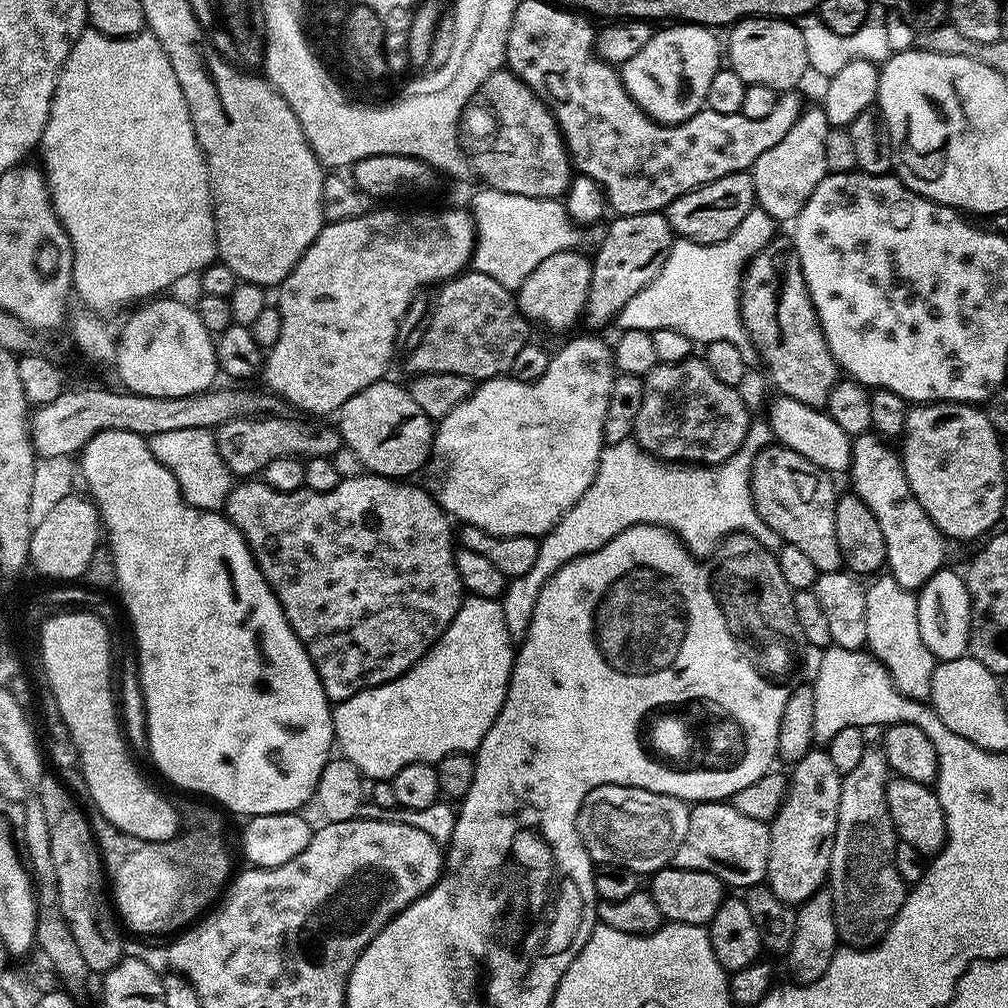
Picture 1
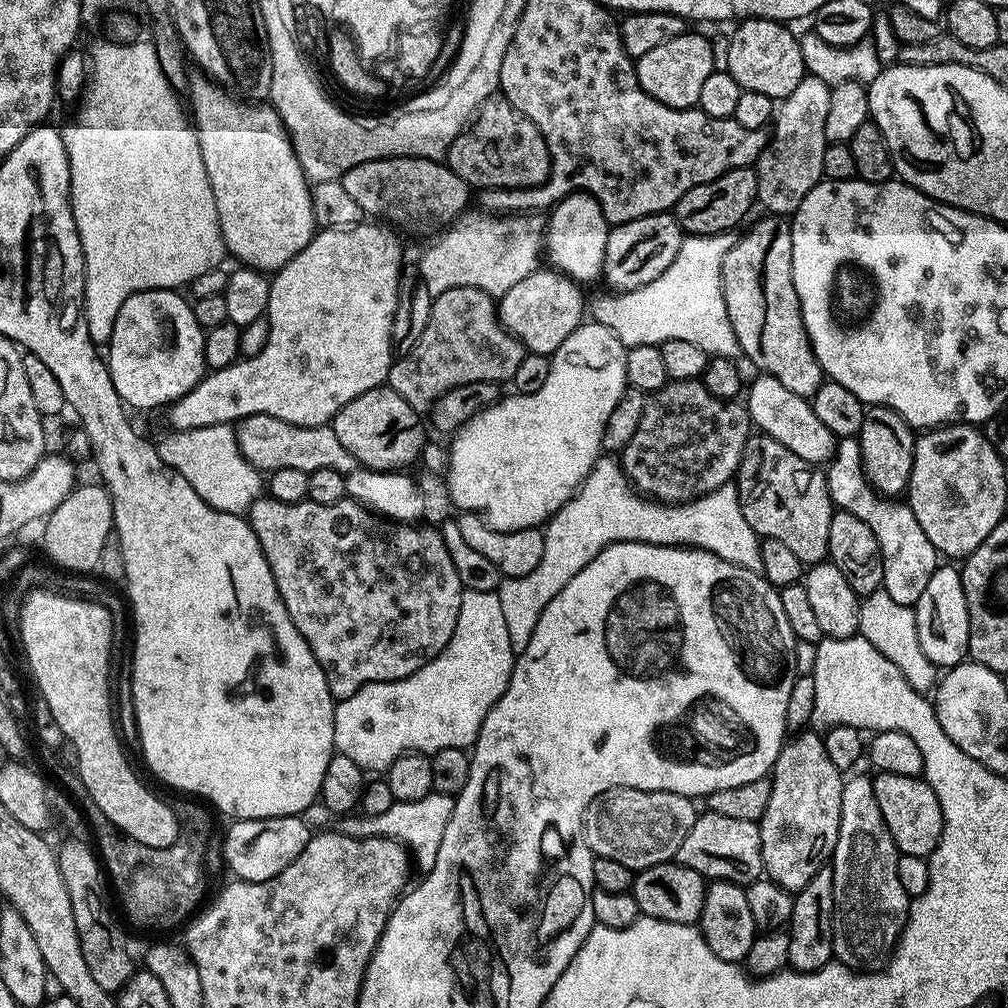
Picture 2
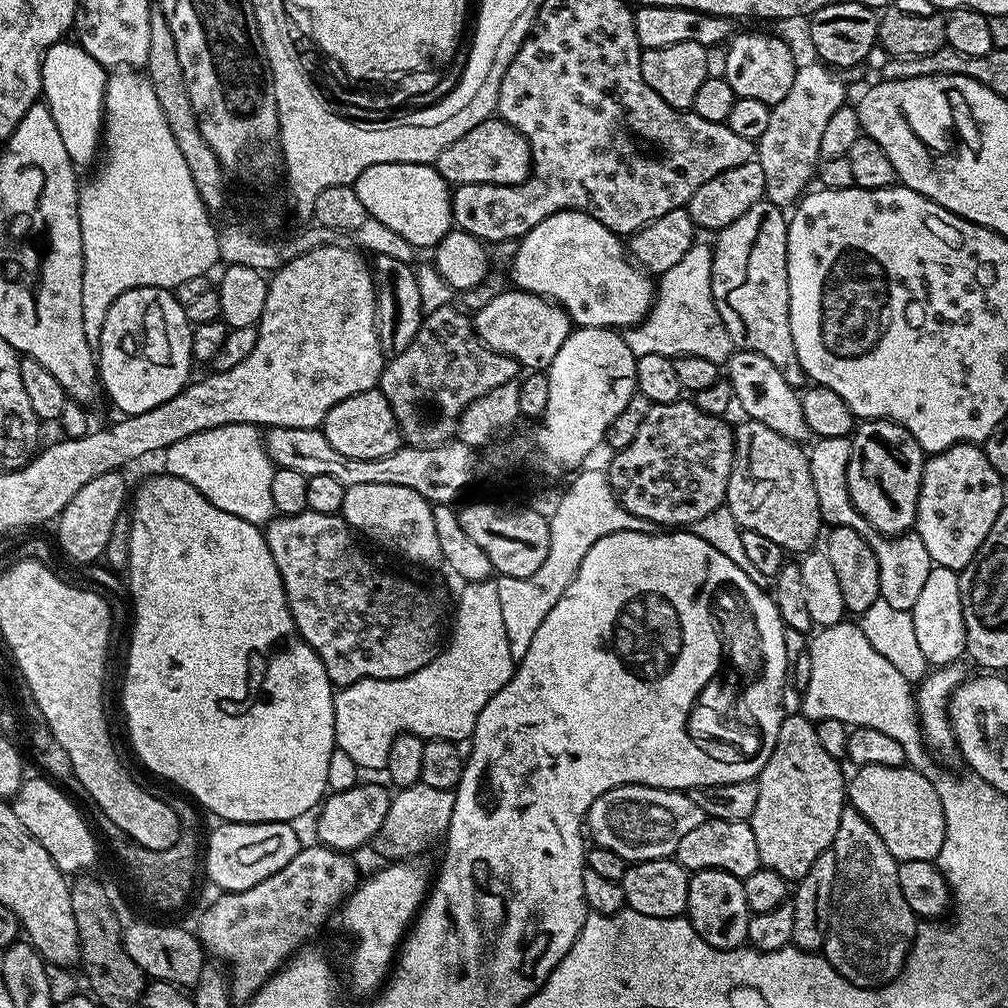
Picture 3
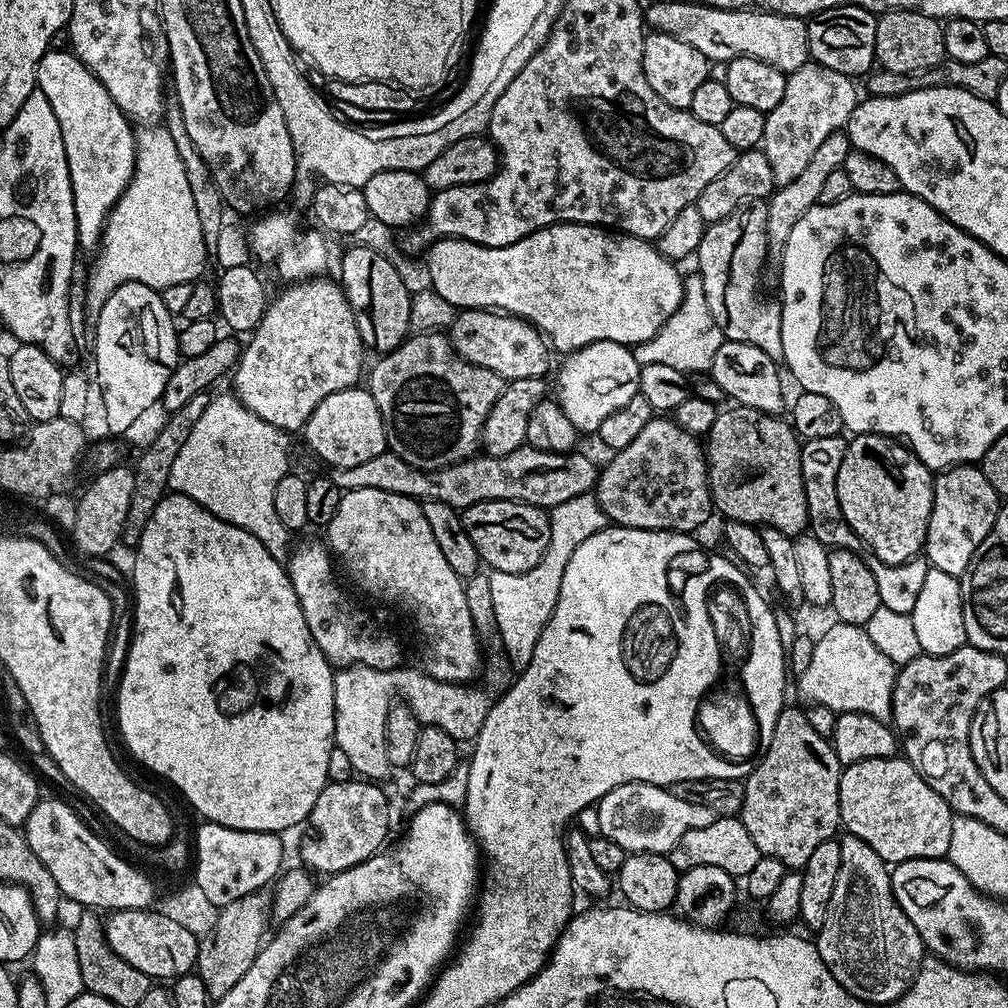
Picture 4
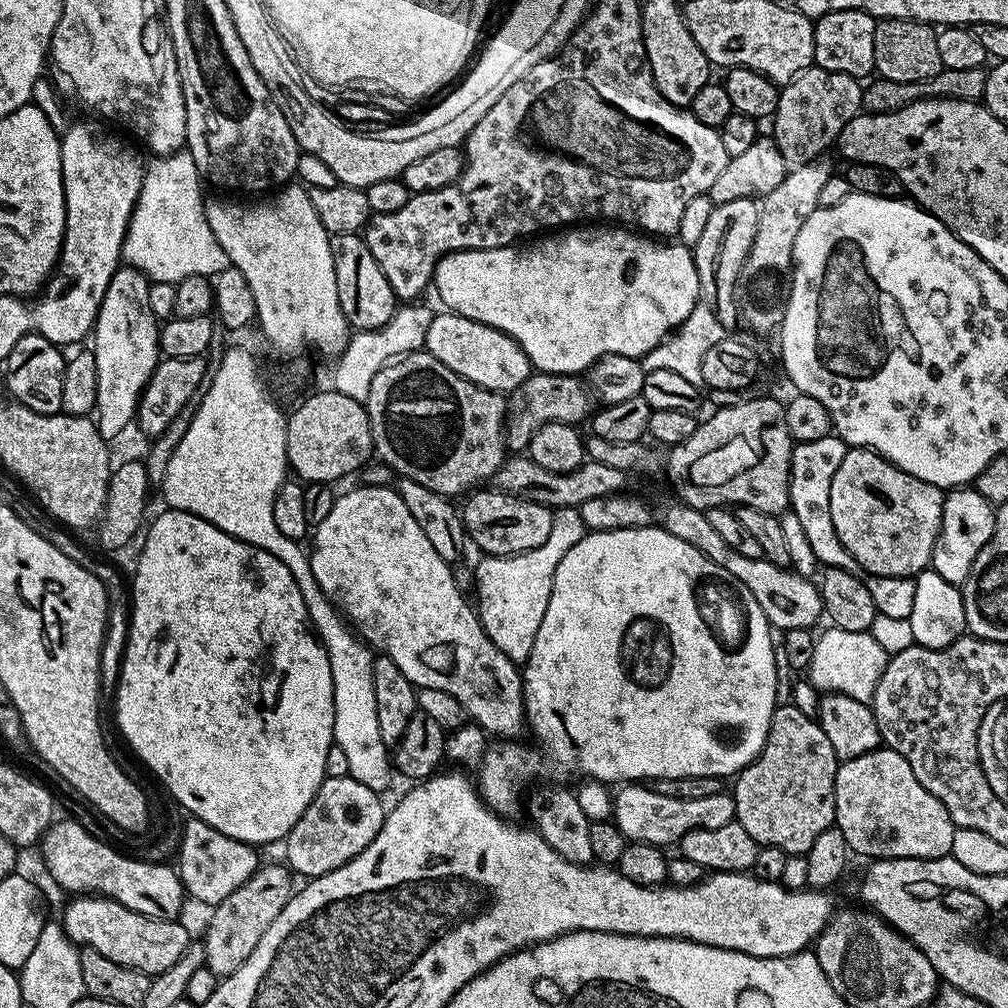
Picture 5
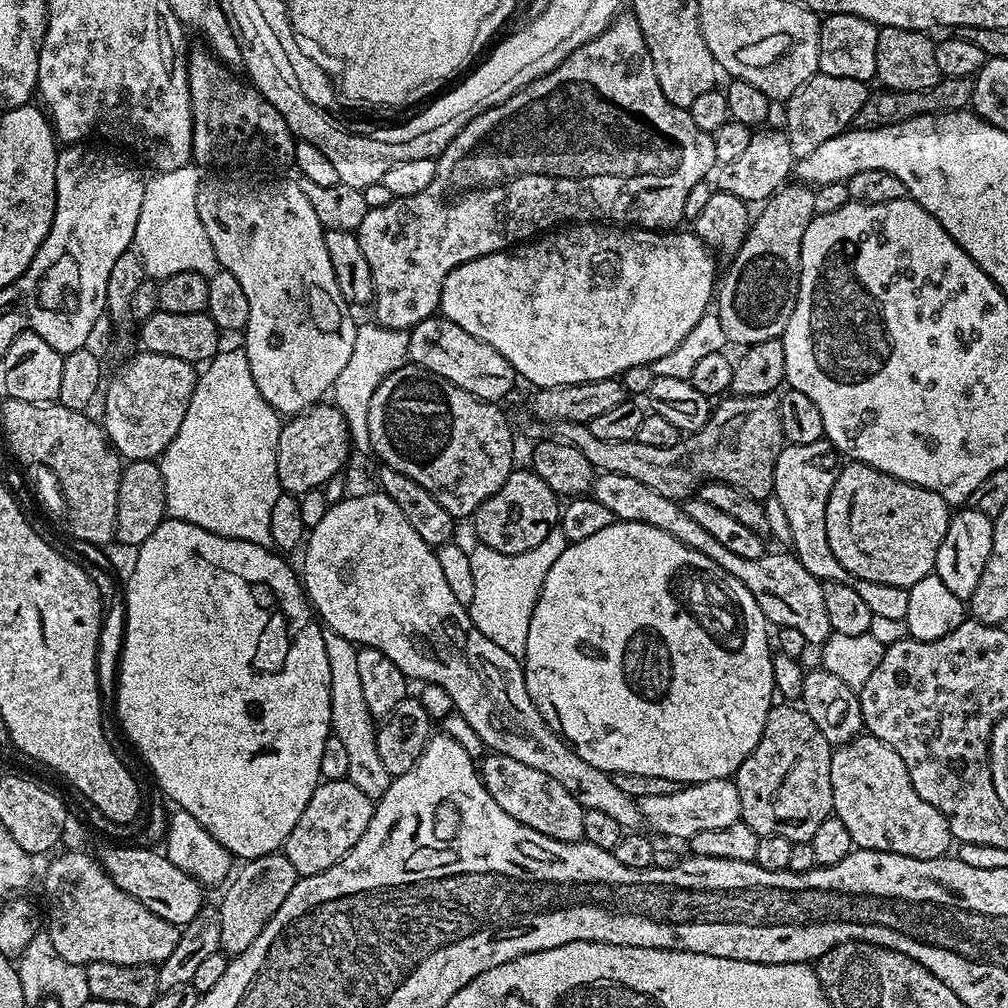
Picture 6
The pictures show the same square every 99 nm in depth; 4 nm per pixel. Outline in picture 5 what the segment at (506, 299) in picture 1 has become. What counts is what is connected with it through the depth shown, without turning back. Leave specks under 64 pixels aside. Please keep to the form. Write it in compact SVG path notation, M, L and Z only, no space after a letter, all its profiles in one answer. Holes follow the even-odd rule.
M427 350L412 352L385 364L381 371L374 375L374 380L370 382L370 392L366 407L370 418L370 426L372 427L372 447L375 455L383 463L387 464L397 477L413 480L414 482L422 482L422 486L426 486L426 490L434 490L438 494L449 498L457 498L456 496L460 495L460 497L463 497L465 494L479 489L483 485L480 484L483 480L491 481L495 477L496 471L505 462L504 415L508 409L507 399L499 392L491 392L466 378L462 378L458 374L454 374L454 370L450 370L450 366L442 366L442 362L438 362L438 358L434 358L434 354L430 354Z

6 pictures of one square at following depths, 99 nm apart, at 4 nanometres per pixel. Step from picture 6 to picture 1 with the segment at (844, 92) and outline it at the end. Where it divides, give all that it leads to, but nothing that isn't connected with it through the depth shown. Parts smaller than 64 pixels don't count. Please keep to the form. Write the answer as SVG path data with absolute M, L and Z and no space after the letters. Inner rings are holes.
M805 107L804 112L786 130L782 142L770 146L762 158L758 158L750 169L754 190L756 191L756 202L766 214L770 214L777 222L795 221L797 214L806 206L810 194L814 194L814 186L822 182L822 178L828 175L826 166L826 134L829 130L829 122L823 107Z

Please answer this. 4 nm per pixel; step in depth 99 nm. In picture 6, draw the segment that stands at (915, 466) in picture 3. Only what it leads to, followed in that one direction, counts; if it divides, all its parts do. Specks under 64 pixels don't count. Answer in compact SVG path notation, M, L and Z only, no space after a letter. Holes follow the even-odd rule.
M848 462L841 467L836 474L834 490L830 490L830 502L826 502L826 538L830 542L830 550L834 550L834 558L846 566L846 570L851 576L862 578L866 582L878 582L882 586L898 586L899 588L912 588L922 578L933 575L938 558L938 546L942 546L942 538L946 538L946 526L950 515L950 506L934 490L926 490L922 486L914 486L910 482L902 482L882 470L874 470L874 466Z

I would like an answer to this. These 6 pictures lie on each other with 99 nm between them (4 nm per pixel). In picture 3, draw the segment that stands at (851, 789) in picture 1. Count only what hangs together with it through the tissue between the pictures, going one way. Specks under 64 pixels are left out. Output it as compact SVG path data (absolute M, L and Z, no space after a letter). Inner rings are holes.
M845 806L842 810L842 818L838 822L838 834L834 838L830 850L836 856L836 861L838 862L838 874L834 878L832 913L830 914L828 937L824 943L822 955L825 960L830 962L830 966L834 966L834 970L838 970L838 974L842 974L842 978L854 982L854 986L881 988L882 985L889 984L890 981L896 979L903 970L904 964L908 961L908 951L912 949L912 943L916 937L918 927L918 917L913 912L912 907L906 902L906 898L902 898L902 886L898 886L898 870L900 869L900 864L890 854L890 850L886 850L886 842L882 842L882 838L878 838L878 830L874 830L874 826L870 826L870 822L866 822L866 818L862 818L862 814L858 814L858 810L851 806Z

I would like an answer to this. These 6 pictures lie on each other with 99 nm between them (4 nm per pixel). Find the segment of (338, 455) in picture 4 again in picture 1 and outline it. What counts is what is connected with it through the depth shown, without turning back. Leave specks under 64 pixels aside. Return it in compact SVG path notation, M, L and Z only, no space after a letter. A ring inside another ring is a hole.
M385 378L366 386L350 402L340 407L338 413L338 431L343 447L354 450L354 454L361 460L363 467L369 473L389 478L412 478L416 471L423 469L432 454L432 437L434 435L434 421L426 414L422 414L418 402L410 398L407 387L403 383L395 384L391 378Z

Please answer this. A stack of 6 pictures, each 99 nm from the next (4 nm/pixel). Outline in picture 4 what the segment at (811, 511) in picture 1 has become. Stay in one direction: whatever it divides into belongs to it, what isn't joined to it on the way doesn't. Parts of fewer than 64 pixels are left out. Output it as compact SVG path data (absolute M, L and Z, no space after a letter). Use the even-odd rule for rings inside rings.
M729 406L724 412L721 411L716 417L714 426L706 434L706 455L708 457L708 485L712 488L712 502L717 513L724 515L725 521L737 520L738 522L746 522L763 526L765 528L773 528L774 530L782 530L782 534L793 538L801 535L808 528L808 511L806 510L806 492L802 486L802 458L800 457L800 445L802 443L799 436L792 429L791 423L787 419L782 419L779 415L764 413L762 410L750 409L741 406Z

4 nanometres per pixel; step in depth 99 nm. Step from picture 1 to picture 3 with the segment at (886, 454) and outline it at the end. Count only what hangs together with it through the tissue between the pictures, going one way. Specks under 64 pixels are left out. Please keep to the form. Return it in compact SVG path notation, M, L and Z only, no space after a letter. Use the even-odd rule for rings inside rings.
M847 436L842 438L819 438L816 445L808 452L810 462L810 475L814 477L814 491L818 494L818 510L820 519L825 525L837 528L838 526L850 526L850 530L858 530L862 538L874 550L878 558L878 570L880 571L880 599L890 602L890 606L897 610L912 611L914 602L922 595L922 586L926 578L930 578L930 570L933 562L930 554L926 554L926 546L922 538L909 530L898 536L883 536L876 532L866 518L858 514L854 502L850 498L850 490L846 482L846 470L850 466L851 439Z

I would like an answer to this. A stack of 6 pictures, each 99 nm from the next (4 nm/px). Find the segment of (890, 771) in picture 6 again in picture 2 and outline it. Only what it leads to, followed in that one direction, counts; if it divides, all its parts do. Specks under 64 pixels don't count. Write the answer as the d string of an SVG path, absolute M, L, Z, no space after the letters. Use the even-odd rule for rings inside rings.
M889 772L879 773L873 779L872 785L874 786L874 798L878 798L878 810L882 810L882 818L894 838L896 851L905 856L922 856L925 858L931 856L942 838L942 830L944 829L944 811L934 794L934 790L930 790L928 783L921 777L890 774Z

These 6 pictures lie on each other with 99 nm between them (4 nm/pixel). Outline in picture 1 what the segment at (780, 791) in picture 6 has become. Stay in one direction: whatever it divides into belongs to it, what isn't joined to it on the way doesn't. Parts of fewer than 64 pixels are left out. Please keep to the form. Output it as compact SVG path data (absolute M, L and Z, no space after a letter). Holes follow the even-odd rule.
M813 750L791 765L788 791L778 814L768 824L770 858L766 883L782 902L799 906L825 887L838 830L838 806L842 798L842 773L834 770L827 751Z

